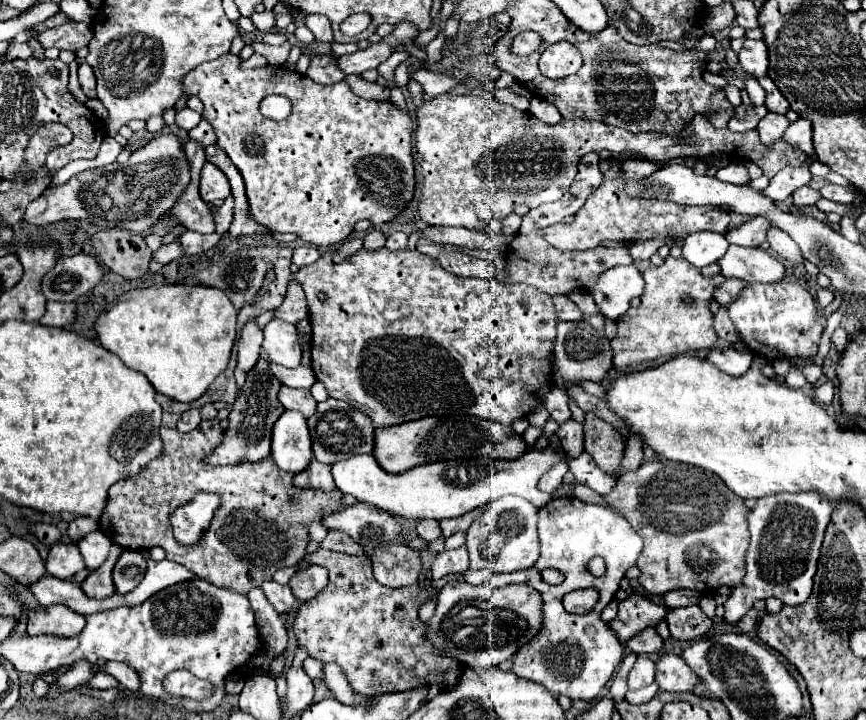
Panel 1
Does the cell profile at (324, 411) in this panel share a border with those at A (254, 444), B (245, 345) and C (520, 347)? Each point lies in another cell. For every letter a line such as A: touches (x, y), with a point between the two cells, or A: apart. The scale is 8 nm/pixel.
A: apart
B: apart
C: touches (355, 409)

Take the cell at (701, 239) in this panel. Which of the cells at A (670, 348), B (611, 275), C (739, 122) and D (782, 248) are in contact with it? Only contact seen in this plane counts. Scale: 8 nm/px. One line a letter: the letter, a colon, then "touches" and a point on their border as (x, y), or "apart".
A: touches (690, 263)
B: apart
C: apart
D: apart

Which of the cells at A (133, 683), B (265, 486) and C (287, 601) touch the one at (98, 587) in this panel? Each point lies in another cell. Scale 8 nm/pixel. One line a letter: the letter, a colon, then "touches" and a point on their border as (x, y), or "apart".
A: apart
B: touches (119, 546)
C: apart

